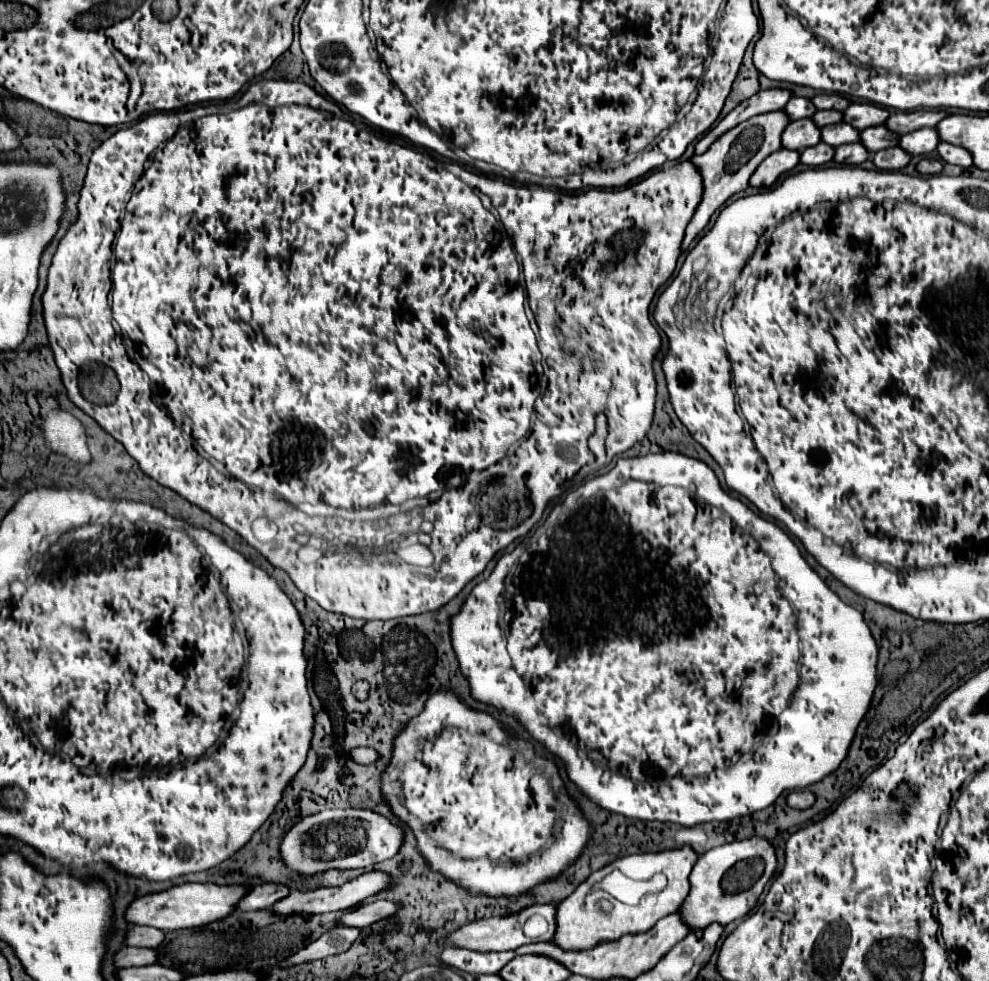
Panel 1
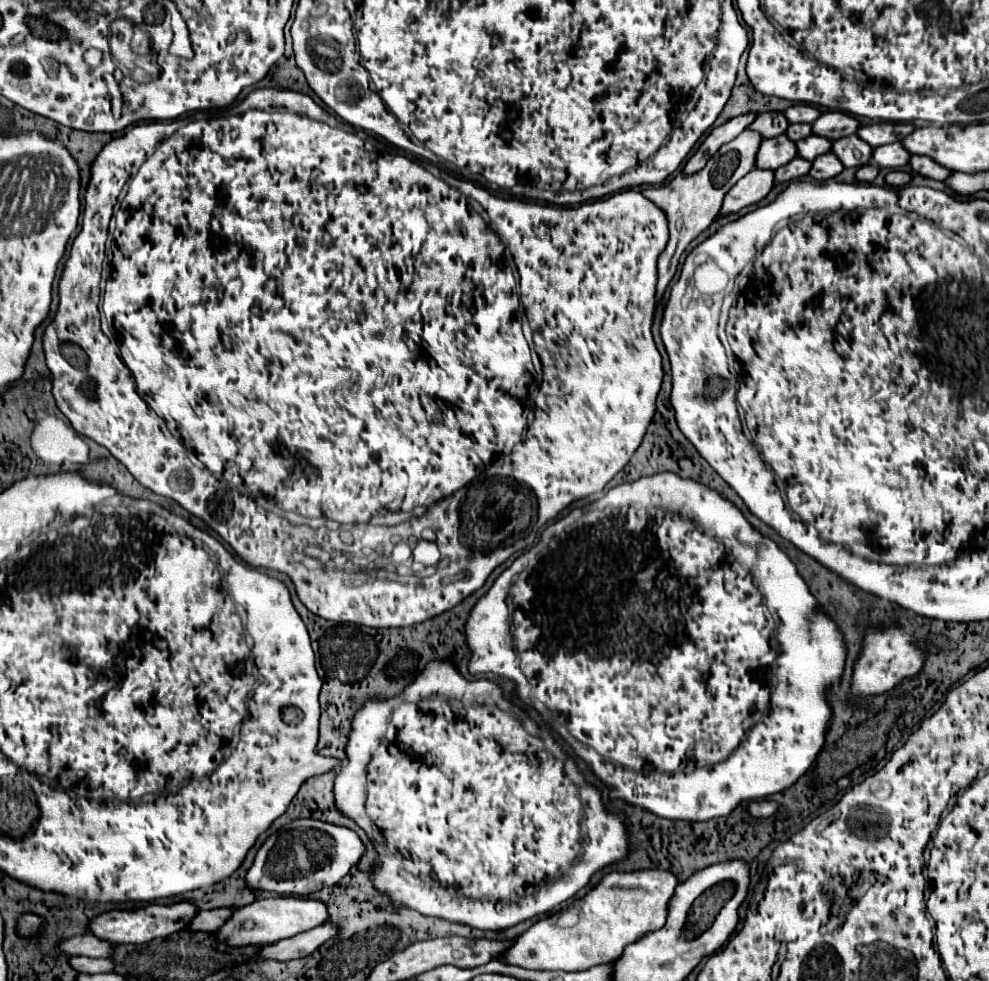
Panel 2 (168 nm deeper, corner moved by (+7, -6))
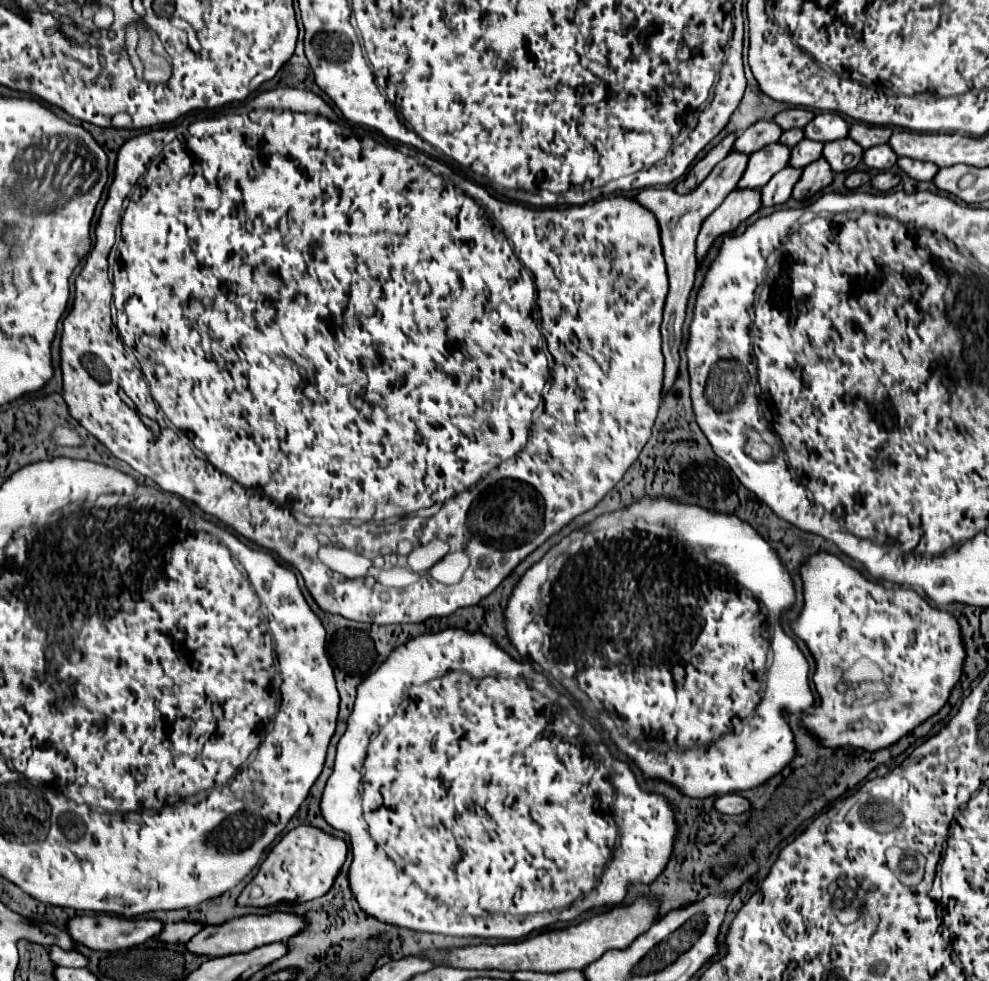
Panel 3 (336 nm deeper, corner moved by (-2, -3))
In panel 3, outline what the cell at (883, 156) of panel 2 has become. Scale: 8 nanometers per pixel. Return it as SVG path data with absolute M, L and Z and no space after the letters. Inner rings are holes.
M877 145L863 151L863 163L871 169L887 171L897 163L897 155L889 149L889 145Z

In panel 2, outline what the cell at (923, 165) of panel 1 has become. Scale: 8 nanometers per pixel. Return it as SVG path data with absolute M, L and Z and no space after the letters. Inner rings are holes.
M902 170L890 172L886 176L886 184L890 184L890 186L906 186L910 180L912 180L912 172L902 172Z

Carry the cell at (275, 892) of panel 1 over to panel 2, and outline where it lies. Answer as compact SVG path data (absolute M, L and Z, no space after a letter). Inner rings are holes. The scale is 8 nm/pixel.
M236 906L230 908L214 908L214 910L202 910L196 914L196 918L190 922L190 930L204 930L204 932L216 932L220 924L228 920L228 914L236 912Z

